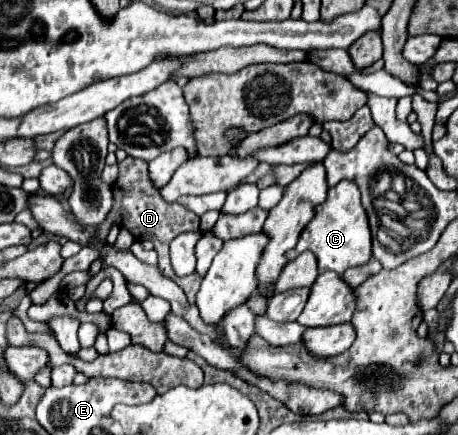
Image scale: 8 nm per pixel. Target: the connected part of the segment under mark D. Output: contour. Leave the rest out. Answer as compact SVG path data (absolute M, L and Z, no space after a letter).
M128 156L126 160L118 162L118 170L120 170L118 180L116 180L114 186L112 186L114 204L112 204L112 210L108 212L106 220L104 220L104 222L98 226L98 230L96 230L96 244L88 244L88 246L82 248L76 256L64 260L62 272L60 272L58 276L52 276L50 280L40 282L40 284L32 290L32 294L30 294L32 304L44 304L44 302L50 298L50 294L54 294L54 290L58 290L58 284L60 284L60 280L62 280L66 274L70 274L70 272L74 272L74 270L88 270L90 264L98 258L100 248L106 244L106 236L108 236L112 224L130 230L136 240L150 240L150 242L154 244L154 250L158 252L158 260L160 260L160 262L158 262L158 268L160 268L160 272L162 272L164 276L172 278L172 280L184 290L184 294L188 296L188 302L194 304L196 292L198 292L198 288L200 288L200 284L202 284L202 276L195 271L194 274L190 274L190 276L178 278L178 276L174 274L172 266L170 266L168 244L174 240L174 236L178 236L178 234L182 234L182 232L200 232L200 218L198 218L194 212L190 212L188 208L184 208L182 204L178 204L178 202L166 202L166 200L160 196L160 190L158 190L158 188L152 184L152 180L150 180L148 162L146 162L146 160L138 160L138 158L130 158L130 156Z

